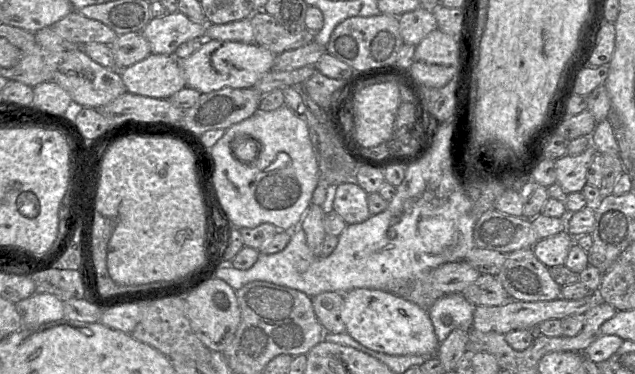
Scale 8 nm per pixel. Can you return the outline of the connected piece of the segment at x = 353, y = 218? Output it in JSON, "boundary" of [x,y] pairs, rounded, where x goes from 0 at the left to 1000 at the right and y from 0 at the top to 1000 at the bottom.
{"boundary":[[[548,481],[528,500],[523,556],[546,599],[569,596],[584,578],[578,529],[559,481]]]}

